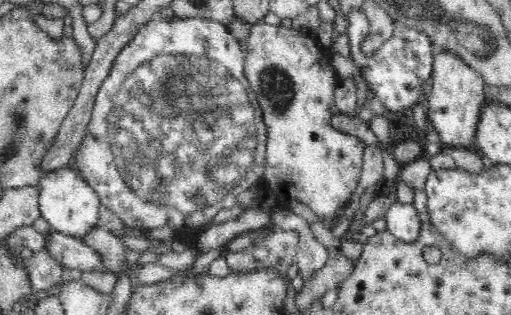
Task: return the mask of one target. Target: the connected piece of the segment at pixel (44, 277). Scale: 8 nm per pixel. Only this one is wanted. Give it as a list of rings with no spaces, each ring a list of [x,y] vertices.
[[[46,250],[37,251],[26,260],[24,267],[28,272],[30,285],[35,290],[49,290],[57,286],[62,279],[62,264],[55,260]]]

